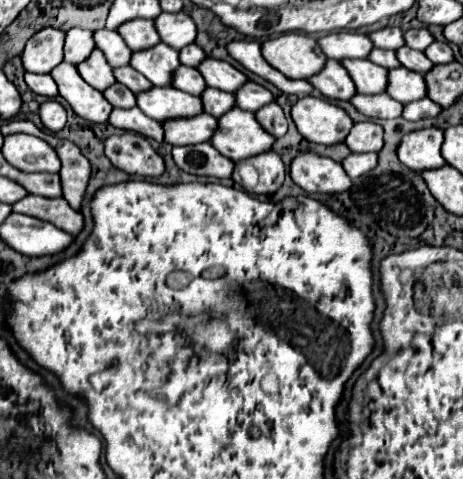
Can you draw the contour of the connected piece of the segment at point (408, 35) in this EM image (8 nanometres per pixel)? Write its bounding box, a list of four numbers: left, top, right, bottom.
[404,28,434,50]

